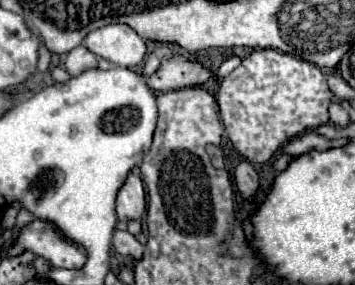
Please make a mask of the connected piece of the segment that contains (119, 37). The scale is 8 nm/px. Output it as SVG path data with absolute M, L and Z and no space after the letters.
M112 23L94 29L84 39L86 49L118 67L136 67L146 57L144 39L128 25Z

